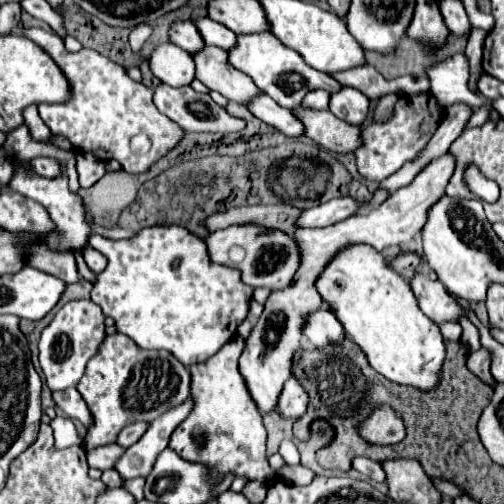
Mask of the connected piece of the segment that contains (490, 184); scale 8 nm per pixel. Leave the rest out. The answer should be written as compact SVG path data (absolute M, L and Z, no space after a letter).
M469 164L464 173L464 181L469 185L469 190L475 196L499 196L499 188L493 180L485 178L479 168L474 164Z

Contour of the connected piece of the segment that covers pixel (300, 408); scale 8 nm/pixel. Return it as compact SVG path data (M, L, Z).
M291 376L287 382L285 382L285 388L281 392L281 402L277 404L277 412L285 414L285 416L293 416L293 418L299 418L309 406L309 394L307 390L303 388L303 384Z

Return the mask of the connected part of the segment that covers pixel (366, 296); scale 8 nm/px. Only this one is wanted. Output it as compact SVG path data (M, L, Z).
M357 244L339 252L333 264L325 268L325 274L319 276L317 290L333 306L347 338L365 352L369 364L379 374L395 384L413 386L421 392L429 392L439 384L445 360L441 330L421 312L409 282L401 280L375 248Z

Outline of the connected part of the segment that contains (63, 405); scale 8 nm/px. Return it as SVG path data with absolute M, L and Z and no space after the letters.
M67 388L65 392L55 392L53 400L65 412L65 416L69 416L73 420L79 420L87 428L93 424L93 414L87 408L81 394L77 392L77 388Z

